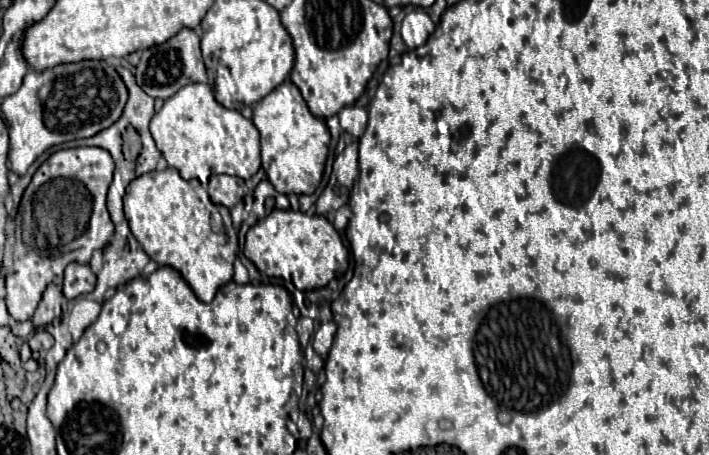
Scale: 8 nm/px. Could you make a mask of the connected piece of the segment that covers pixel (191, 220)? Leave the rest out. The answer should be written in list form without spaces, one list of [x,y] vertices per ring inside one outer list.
[[[174,168],[138,176],[126,188],[124,214],[144,252],[156,264],[178,270],[202,302],[212,300],[216,290],[232,280],[238,234],[229,209],[210,202],[198,180],[184,180]]]

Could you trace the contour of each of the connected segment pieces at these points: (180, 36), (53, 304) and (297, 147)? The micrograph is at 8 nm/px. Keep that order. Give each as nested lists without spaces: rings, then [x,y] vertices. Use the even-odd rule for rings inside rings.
[[[184,28],[184,32],[178,32],[174,38],[160,46],[152,46],[142,52],[140,64],[136,66],[136,82],[138,86],[152,98],[170,98],[174,96],[182,86],[194,84],[194,82],[206,82],[206,68],[200,52],[200,38],[194,30]]]
[[[50,284],[38,304],[38,310],[32,318],[34,326],[46,326],[50,324],[56,316],[60,316],[60,310],[62,310],[62,300],[64,300],[64,294],[62,290],[56,286],[56,284]]]
[[[290,80],[282,82],[256,104],[252,122],[260,132],[261,167],[272,186],[280,194],[312,194],[322,180],[330,132],[326,122],[310,114],[300,90]]]

